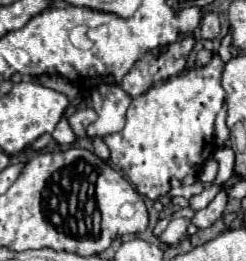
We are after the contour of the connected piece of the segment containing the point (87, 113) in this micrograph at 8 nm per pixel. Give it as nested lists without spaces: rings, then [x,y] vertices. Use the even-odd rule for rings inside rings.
[[[81,108],[81,110],[77,110],[77,112],[69,118],[69,124],[71,124],[75,136],[77,136],[77,138],[87,138],[85,128],[87,128],[91,122],[95,122],[95,118],[97,118],[97,114],[95,114],[93,108]]]

